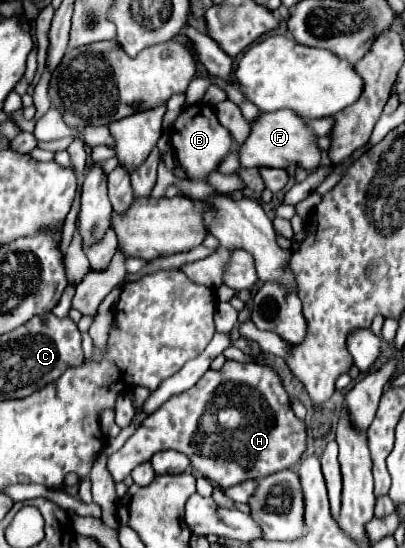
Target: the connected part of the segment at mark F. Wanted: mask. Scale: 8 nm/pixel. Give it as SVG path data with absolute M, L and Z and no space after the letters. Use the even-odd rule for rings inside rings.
M289 110L261 112L253 122L249 122L249 136L237 150L241 168L287 168L291 162L295 162L305 170L315 170L319 166L321 152L315 144L315 134L305 126L305 122L307 120L301 120Z

